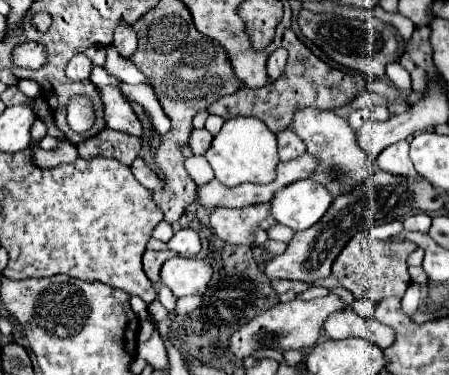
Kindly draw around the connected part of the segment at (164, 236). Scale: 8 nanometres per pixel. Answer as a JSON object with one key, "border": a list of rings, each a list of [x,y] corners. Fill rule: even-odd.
{"border":[[[159,222],[157,226],[155,226],[155,230],[153,230],[153,238],[157,238],[157,240],[161,240],[161,242],[167,242],[171,236],[175,234],[175,230],[173,230],[173,226],[169,224],[169,222]]]}

